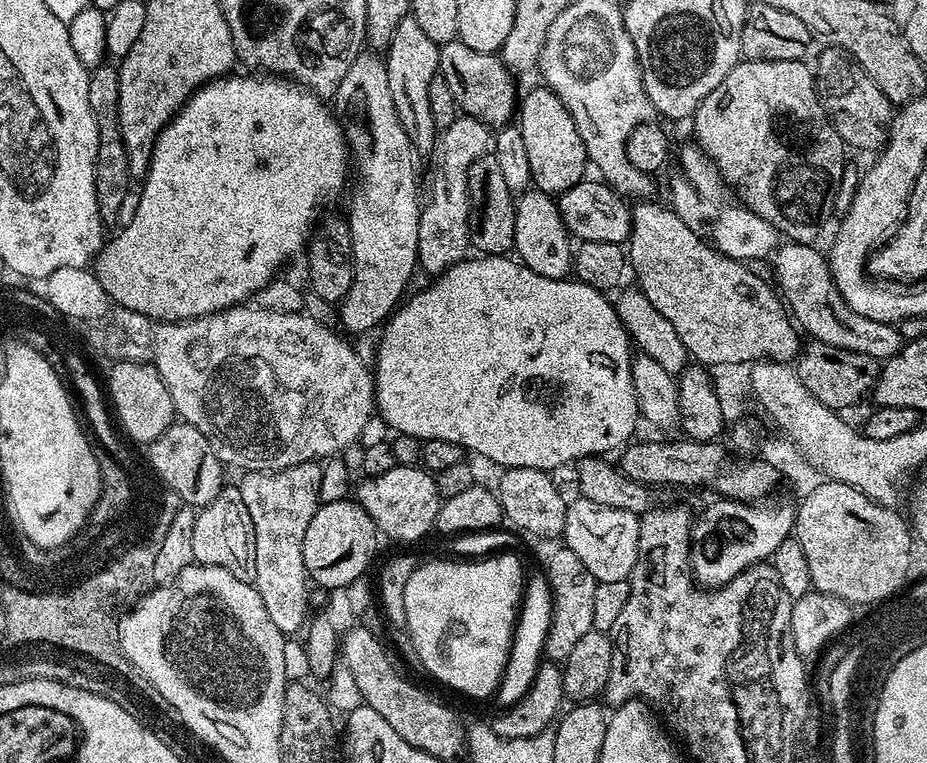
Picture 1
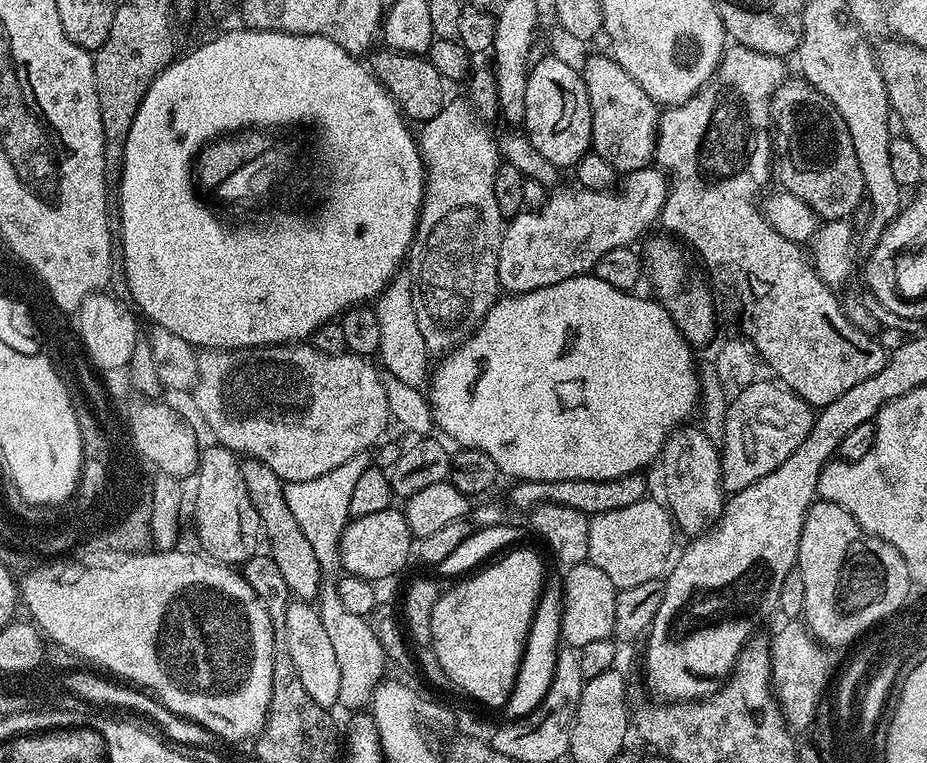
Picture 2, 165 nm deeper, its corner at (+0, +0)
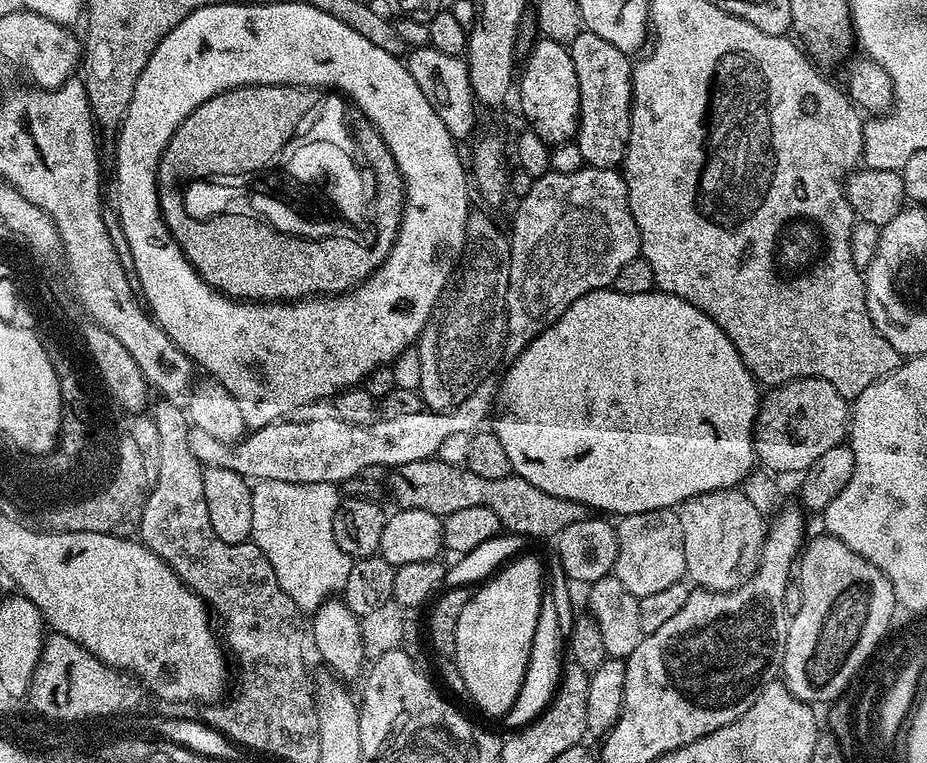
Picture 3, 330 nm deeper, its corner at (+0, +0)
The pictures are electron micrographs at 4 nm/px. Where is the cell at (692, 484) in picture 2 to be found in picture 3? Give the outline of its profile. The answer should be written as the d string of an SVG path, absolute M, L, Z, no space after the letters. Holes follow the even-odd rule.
M741 489L710 491L694 496L677 509L685 551L685 575L707 591L731 592L756 572L767 532L765 517Z

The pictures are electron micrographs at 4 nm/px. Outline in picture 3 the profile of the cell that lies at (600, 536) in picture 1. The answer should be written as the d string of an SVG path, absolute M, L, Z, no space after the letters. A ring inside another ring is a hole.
M659 508L653 512L619 517L615 525L618 538L618 558L614 575L630 594L638 598L655 594L685 579L686 559L683 549L682 527L679 514L671 508Z

